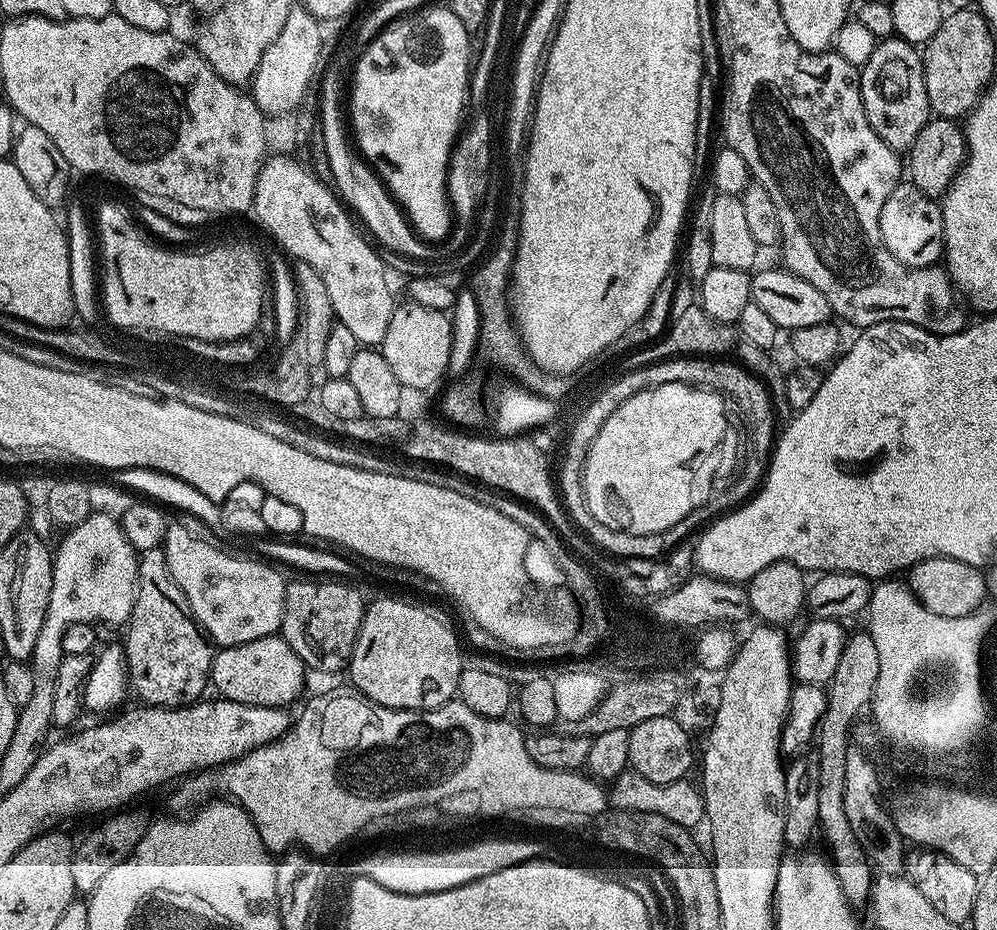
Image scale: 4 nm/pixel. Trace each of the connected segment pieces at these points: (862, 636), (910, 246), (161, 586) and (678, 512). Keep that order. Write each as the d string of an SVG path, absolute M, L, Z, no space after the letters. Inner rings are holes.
M860 630L845 639L842 656L837 669L828 684L827 709L820 722L816 735L818 746L817 764L819 766L818 814L821 837L824 836L832 854L831 859L836 870L843 896L853 906L864 905L871 897L871 885L874 879L871 865L854 836L854 831L846 819L844 810L844 775L846 756L850 747L848 732L854 718L871 703L874 686L877 685L879 671L878 650L874 640L866 630Z
M901 182L886 198L880 215L882 242L898 262L907 268L930 268L941 263L944 254L942 210L933 197L922 194L911 182Z
M163 547L143 553L139 561L136 573L136 605L126 631L128 637L122 641L122 647L124 658L128 662L128 679L131 691L134 696L136 692L140 702L158 708L183 708L197 703L205 695L204 687L209 687L212 674L214 644L204 627L192 617L186 594L182 594L182 590L164 567Z
M667 384L644 388L630 402L622 402L598 430L598 438L588 451L584 463L584 502L590 514L602 526L619 528L639 536L668 534L675 524L689 519L688 484L692 484L692 460L708 452L720 440L720 428L730 415L723 396L705 388L691 388L689 384Z

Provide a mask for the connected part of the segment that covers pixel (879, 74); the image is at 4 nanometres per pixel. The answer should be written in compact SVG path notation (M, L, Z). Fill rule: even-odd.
M893 34L877 43L874 54L870 54L870 62L859 69L859 74L862 106L878 138L891 148L911 149L922 126L926 126L930 119L921 49Z

